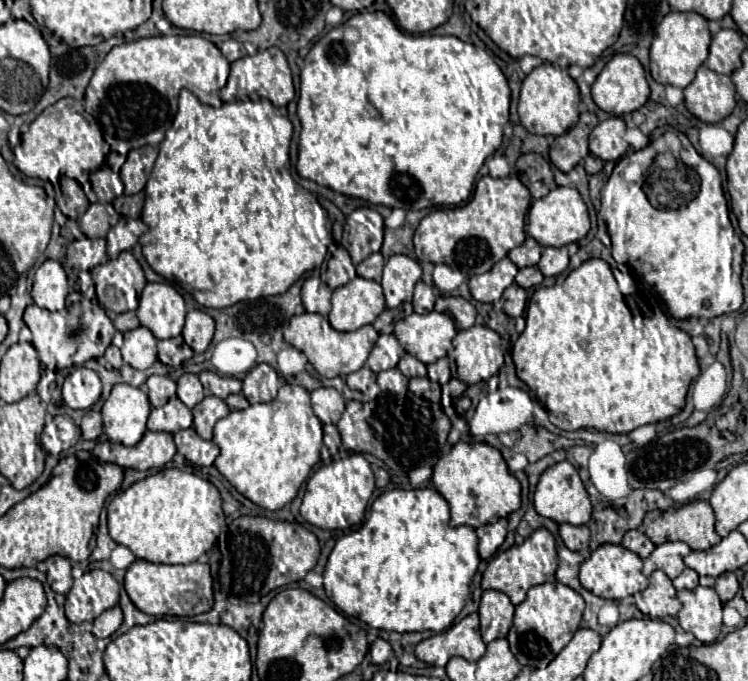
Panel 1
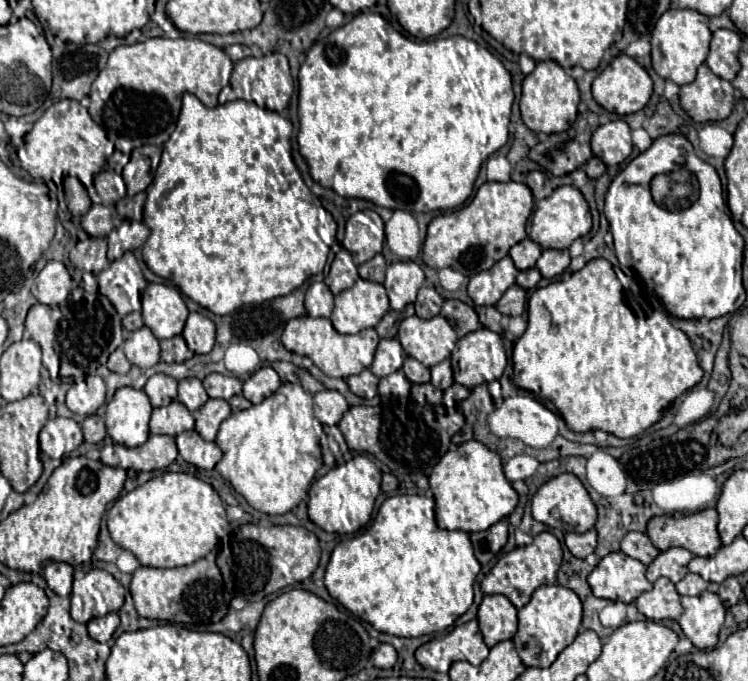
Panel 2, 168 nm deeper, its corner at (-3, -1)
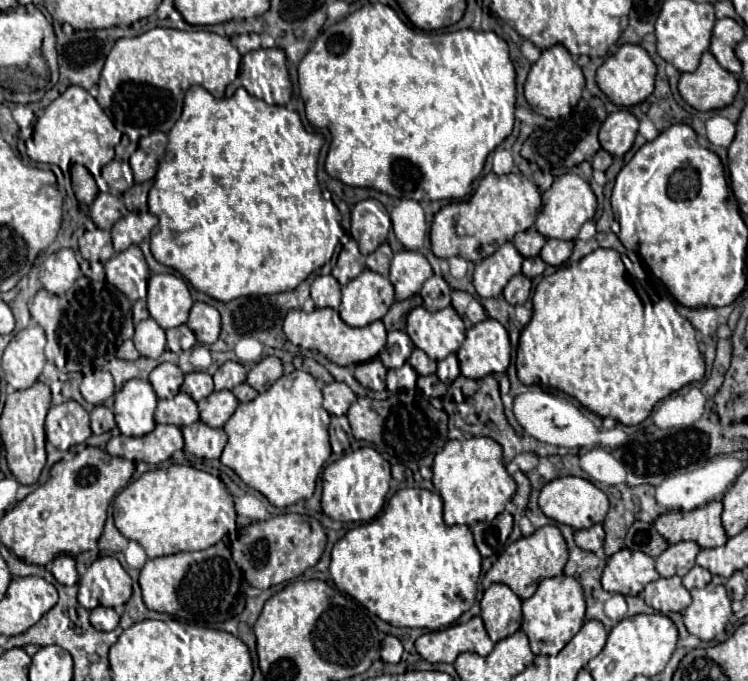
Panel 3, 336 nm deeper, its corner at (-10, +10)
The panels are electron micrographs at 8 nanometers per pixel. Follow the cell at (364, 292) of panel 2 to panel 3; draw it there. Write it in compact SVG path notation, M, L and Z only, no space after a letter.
M364 269L342 289L340 317L350 327L364 327L382 319L394 303L394 287L388 277Z

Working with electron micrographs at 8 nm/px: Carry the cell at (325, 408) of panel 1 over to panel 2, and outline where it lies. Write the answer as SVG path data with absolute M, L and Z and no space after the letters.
M323 390L315 394L315 416L321 424L335 426L349 410L347 400L337 390Z

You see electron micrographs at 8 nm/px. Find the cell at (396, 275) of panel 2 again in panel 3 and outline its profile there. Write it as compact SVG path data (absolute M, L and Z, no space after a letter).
M400 251L390 265L390 283L396 289L396 299L408 299L422 289L422 283L432 275L428 259L418 251Z

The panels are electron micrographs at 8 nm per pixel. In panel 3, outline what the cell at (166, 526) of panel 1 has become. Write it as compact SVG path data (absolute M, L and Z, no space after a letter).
M174 464L144 473L116 495L112 507L118 531L126 539L140 543L150 559L208 549L228 535L236 521L234 501L226 485L219 477L188 464Z

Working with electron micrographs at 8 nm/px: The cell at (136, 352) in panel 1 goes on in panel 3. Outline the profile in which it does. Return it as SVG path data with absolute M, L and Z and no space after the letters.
M148 317L136 325L132 341L134 341L136 349L140 351L140 355L150 357L150 359L158 359L166 351L164 329L152 317Z

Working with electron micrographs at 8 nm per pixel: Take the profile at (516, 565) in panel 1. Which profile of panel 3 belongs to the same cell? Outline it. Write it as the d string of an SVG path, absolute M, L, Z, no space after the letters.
M546 525L532 533L530 537L520 537L516 543L508 545L506 551L496 559L492 569L486 573L486 577L492 583L504 583L508 585L520 599L528 599L536 593L538 583L546 577L562 575L562 569L568 561L568 547L558 527Z

